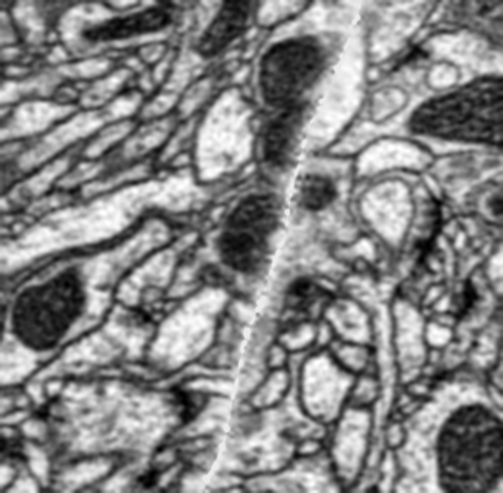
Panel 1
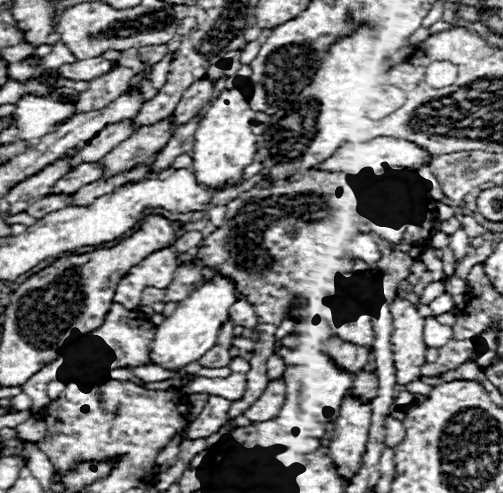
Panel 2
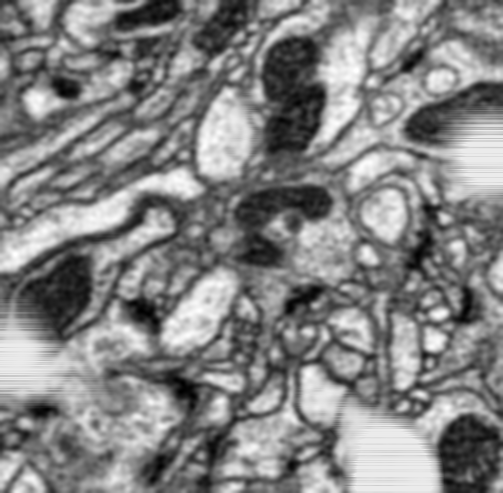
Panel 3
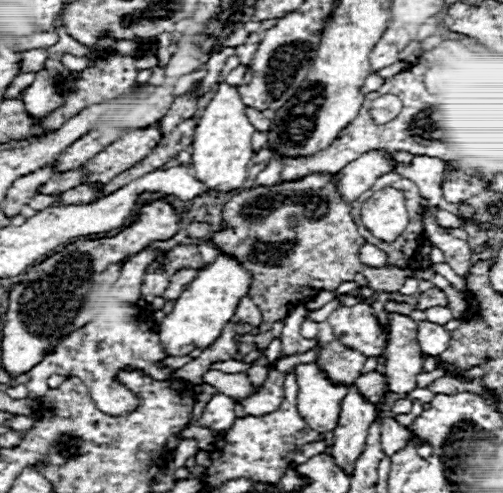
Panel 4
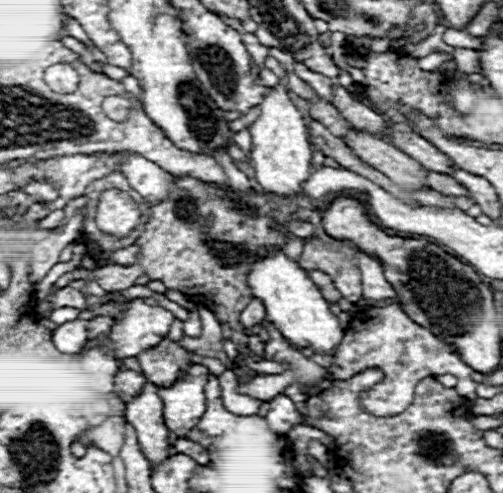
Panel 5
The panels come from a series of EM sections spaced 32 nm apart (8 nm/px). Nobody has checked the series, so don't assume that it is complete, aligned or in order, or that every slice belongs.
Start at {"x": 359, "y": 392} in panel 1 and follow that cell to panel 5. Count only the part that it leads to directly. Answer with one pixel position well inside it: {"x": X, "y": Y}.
{"x": 126, "y": 382}

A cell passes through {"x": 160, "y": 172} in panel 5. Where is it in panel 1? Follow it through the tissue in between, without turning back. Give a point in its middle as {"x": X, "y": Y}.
{"x": 388, "y": 154}

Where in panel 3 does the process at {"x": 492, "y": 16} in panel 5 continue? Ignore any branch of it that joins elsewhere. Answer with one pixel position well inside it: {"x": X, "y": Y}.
{"x": 8, "y": 25}

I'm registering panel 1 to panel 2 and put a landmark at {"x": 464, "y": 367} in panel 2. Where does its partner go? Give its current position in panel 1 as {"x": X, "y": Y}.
{"x": 465, "y": 368}

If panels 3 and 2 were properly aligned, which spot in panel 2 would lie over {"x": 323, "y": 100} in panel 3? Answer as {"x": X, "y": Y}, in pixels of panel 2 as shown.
{"x": 322, "y": 107}

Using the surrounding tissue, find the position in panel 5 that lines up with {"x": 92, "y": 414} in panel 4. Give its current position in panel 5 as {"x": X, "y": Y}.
{"x": 410, "y": 414}

